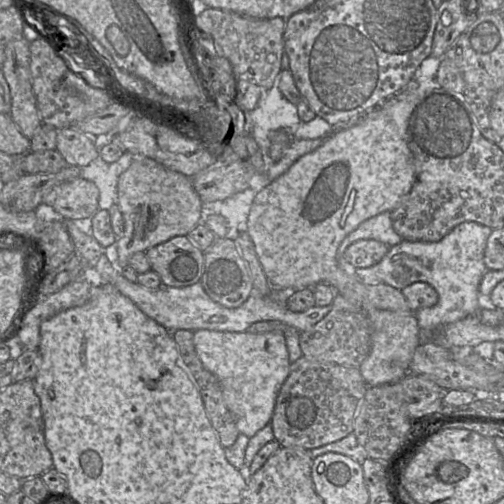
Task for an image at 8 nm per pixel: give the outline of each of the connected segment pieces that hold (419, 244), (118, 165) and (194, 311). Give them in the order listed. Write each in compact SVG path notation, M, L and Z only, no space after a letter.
M383 212L363 221L349 233L339 245L336 259L339 263L347 247L358 240L372 239L388 245L389 251L378 263L367 268L357 268L355 276L365 285L383 283L400 291L415 282L431 285L438 293L437 304L413 312L422 339L430 342L439 328L472 317L480 309L479 286L488 271L484 255L492 231L491 227L476 222L463 222L437 242L407 241L402 240L393 229L390 212Z
M124 151L113 163L107 163L98 156L88 165L80 168L80 178L93 182L99 190L99 209L108 210L113 204L117 204L118 178L128 169L133 158L130 152Z
M101 255L94 268L94 278L102 283L113 285L120 293L131 299L148 317L164 326L169 331L187 329L196 331L209 329L215 331L245 332L254 323L261 321L278 321L288 329L304 332L321 321L331 310L330 306L314 306L304 312L291 312L286 307L287 294L290 291L274 290L268 296L254 291L239 307L227 308L213 301L203 289L200 282L186 287L161 286L149 289L137 282L131 282L122 275L122 270L114 268L105 255Z

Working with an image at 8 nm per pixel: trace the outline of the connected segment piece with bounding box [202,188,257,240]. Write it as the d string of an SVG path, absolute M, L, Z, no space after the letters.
M247 188L224 200L202 203L202 220L204 216L221 215L226 221L226 238L235 240L240 233L247 231L248 215L256 194Z

